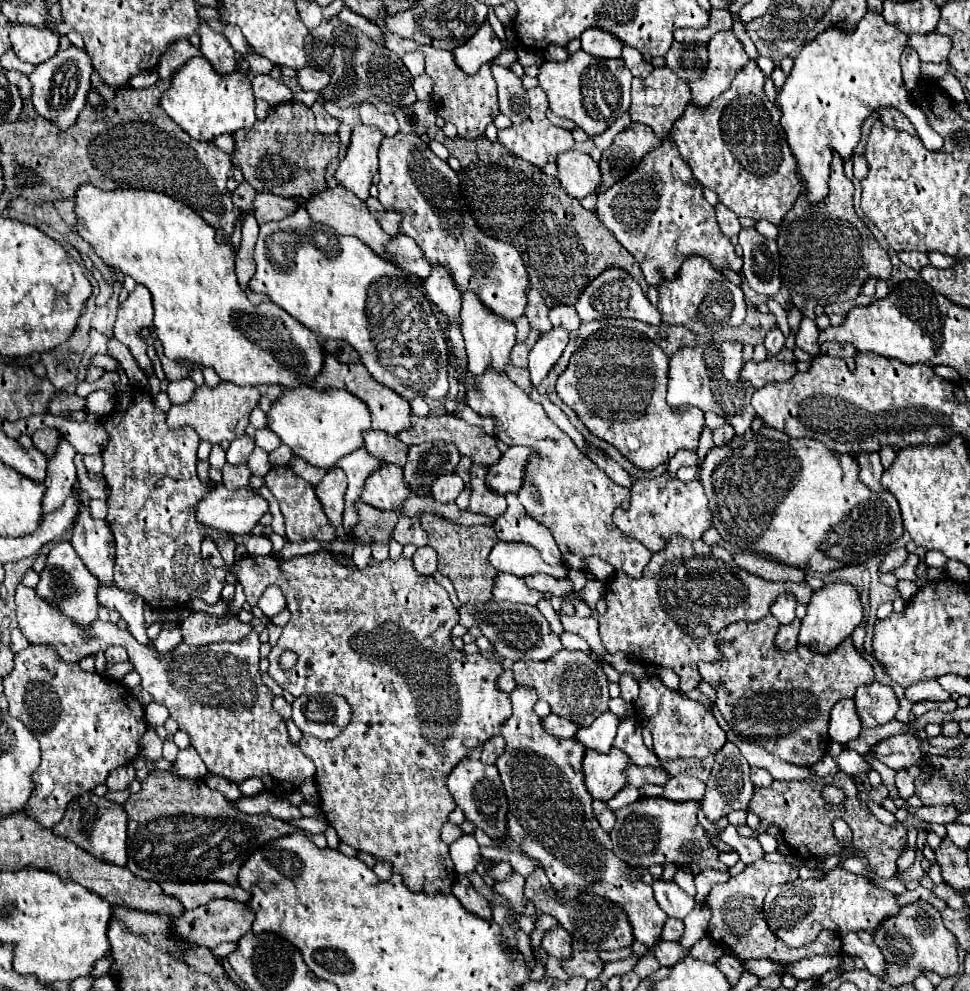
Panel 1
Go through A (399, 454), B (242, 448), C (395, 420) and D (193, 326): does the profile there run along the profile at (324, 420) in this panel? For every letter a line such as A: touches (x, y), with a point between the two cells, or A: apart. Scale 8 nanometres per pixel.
A: touches (363, 436)
B: apart
C: touches (352, 395)
D: touches (297, 387)

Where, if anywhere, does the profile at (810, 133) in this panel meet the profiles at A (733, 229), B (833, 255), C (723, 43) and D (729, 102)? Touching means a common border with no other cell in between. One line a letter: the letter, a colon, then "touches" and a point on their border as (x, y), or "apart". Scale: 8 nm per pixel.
A: apart
B: touches (827, 181)
C: apart
D: touches (788, 145)

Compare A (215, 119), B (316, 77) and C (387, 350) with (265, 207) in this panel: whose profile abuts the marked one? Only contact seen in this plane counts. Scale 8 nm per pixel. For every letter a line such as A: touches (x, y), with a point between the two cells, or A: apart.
A: apart
B: apart
C: touches (282, 218)

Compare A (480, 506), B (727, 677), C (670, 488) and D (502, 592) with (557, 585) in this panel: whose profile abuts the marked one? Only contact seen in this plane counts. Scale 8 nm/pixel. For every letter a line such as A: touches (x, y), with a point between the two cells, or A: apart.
A: apart
B: apart
C: apart
D: touches (533, 588)

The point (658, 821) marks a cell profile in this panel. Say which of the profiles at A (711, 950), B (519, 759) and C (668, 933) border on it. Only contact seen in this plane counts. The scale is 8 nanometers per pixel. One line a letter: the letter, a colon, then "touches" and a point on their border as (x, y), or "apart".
A: apart
B: touches (616, 854)
C: apart

